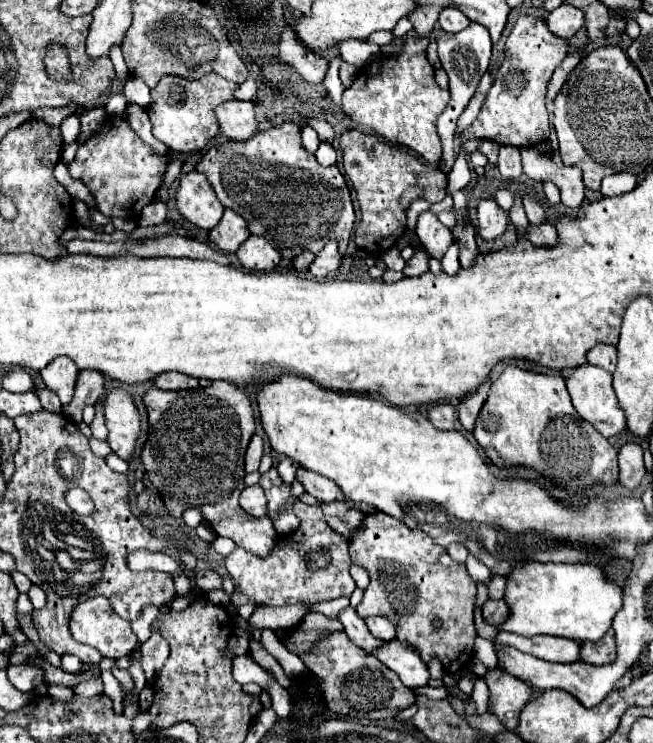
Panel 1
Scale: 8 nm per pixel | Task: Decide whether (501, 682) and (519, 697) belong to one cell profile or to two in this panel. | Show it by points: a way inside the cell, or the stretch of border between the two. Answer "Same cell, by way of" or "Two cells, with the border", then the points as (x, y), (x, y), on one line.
Same cell, by way of (511, 690)

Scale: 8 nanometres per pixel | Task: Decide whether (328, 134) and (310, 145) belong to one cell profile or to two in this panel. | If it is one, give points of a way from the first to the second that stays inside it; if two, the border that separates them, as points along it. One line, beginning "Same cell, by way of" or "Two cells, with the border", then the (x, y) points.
Two cells, with the border (304, 125), (312, 127), (317, 132), (317, 135), (319, 136), (319, 139), (322, 142)

